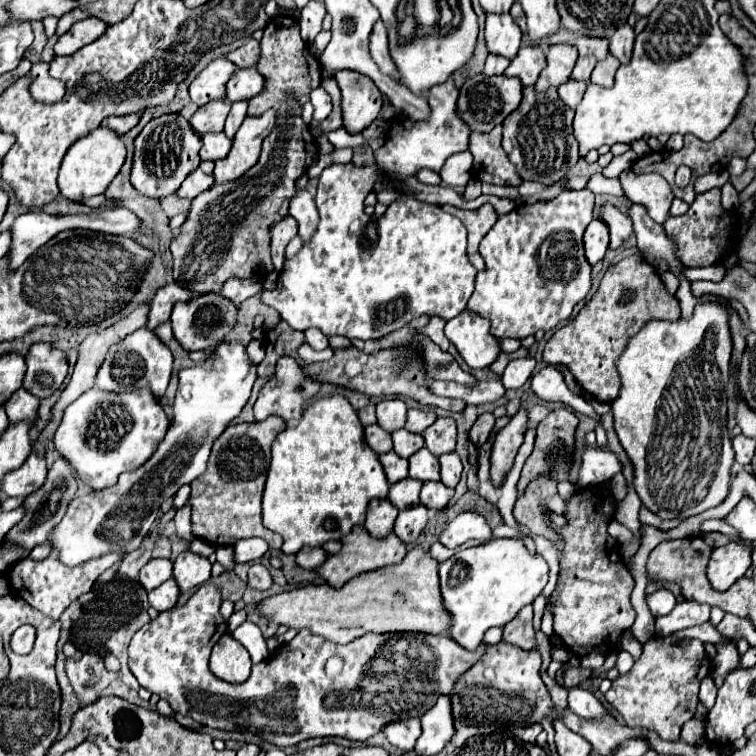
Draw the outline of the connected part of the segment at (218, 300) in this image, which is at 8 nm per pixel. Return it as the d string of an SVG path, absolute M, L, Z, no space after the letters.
M207 293L193 297L185 303L175 303L171 313L171 329L173 337L179 341L179 345L185 351L203 351L217 347L221 341L225 341L225 335L233 329L235 319L237 319L237 309L229 299L225 299L219 293Z

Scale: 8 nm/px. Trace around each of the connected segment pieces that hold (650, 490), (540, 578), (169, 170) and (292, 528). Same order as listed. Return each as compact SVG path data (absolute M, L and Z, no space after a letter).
M705 301L697 303L695 311L689 319L681 317L677 321L649 321L643 325L643 329L629 339L625 345L621 357L617 359L617 373L621 379L621 389L617 399L611 403L613 411L613 425L615 433L619 437L621 447L625 449L629 461L633 463L633 487L641 499L641 503L659 515L661 519L687 519L693 515L699 515L711 507L717 507L723 503L723 499L729 493L729 483L733 477L733 465L735 465L735 453L731 447L729 431L727 431L727 385L729 385L729 371L731 371L731 351L733 351L733 339L731 339L731 329L729 329L729 305L723 301Z
M493 539L455 553L439 565L443 607L451 615L447 635L467 651L475 651L487 629L507 625L525 605L535 601L547 585L547 571L545 559L531 555L521 539Z
M179 113L159 115L153 117L139 137L135 139L135 155L133 155L133 171L131 171L131 185L153 199L163 199L173 195L185 177L199 167L199 149L201 149L201 135L195 133L185 117Z
M341 395L317 399L305 411L299 423L291 429L283 429L271 447L271 465L263 495L263 525L283 537L281 553L295 555L301 547L321 547L329 539L339 539L351 531L353 525L363 523L367 503L377 497L383 499L389 493L389 481L385 479L379 455L369 449L363 439L363 425L357 411Z

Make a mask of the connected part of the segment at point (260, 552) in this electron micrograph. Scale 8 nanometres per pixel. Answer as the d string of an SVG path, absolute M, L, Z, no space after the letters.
M259 537L243 539L233 545L233 561L235 563L251 563L259 557L263 557L269 551L269 545Z

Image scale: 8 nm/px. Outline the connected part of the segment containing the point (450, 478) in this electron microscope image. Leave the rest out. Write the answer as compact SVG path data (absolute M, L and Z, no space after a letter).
M445 453L439 457L441 463L441 483L447 487L457 487L459 479L461 479L461 459L459 455L453 453Z

